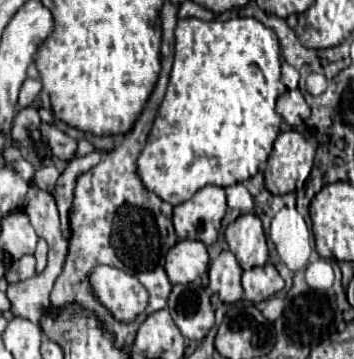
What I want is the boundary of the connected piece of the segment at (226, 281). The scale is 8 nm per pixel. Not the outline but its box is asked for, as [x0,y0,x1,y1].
[210,251,242,303]

